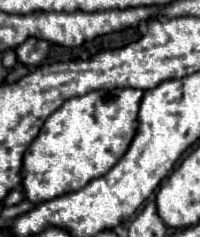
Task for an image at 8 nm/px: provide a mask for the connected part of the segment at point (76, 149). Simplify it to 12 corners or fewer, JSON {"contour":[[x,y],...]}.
{"contour":[[136,88],[92,90],[44,120],[22,160],[40,204],[104,176],[138,128]]}

